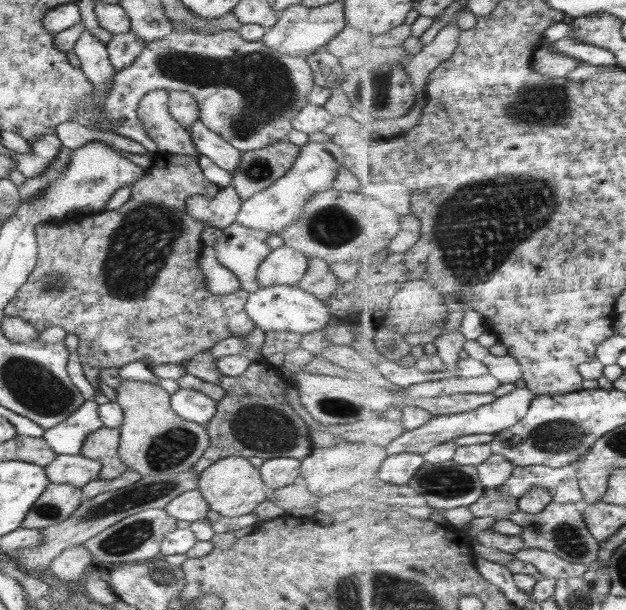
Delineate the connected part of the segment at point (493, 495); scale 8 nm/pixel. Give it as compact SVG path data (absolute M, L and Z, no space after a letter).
M490 487L479 501L471 504L470 510L477 518L510 519L510 515L520 509L519 502L520 499L504 494L501 489Z

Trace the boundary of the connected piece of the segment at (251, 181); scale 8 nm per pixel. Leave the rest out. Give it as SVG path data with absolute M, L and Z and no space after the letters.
M278 141L258 150L242 152L238 171L232 173L231 182L241 201L284 177L293 168L299 152L300 146L290 141Z

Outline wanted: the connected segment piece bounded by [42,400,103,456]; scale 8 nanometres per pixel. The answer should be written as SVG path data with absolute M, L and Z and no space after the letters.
M85 400L66 420L45 430L42 438L57 456L60 454L78 455L88 435L102 428L98 406L97 402Z

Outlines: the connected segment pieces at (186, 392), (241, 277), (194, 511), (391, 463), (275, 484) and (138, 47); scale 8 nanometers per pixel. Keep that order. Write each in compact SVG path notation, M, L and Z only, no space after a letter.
M159 379L157 382L171 394L171 407L182 418L206 426L216 412L217 400L191 388L179 388L177 380Z
M233 222L223 229L222 236L214 245L218 262L238 277L240 288L249 294L259 289L256 274L260 264L270 255L270 246L266 240L271 235Z
M194 489L182 492L174 500L170 500L163 509L176 520L186 520L186 522L192 523L200 518L206 518L210 507L202 493L198 489Z
M402 452L389 457L377 476L392 484L410 485L412 478L426 464L423 454Z
M286 457L263 460L258 471L266 486L271 489L282 488L296 482L300 477L300 461Z
M134 31L113 34L112 38L105 42L108 49L108 58L116 72L122 72L124 67L128 67L136 57L140 55L145 47L144 39L140 39Z

